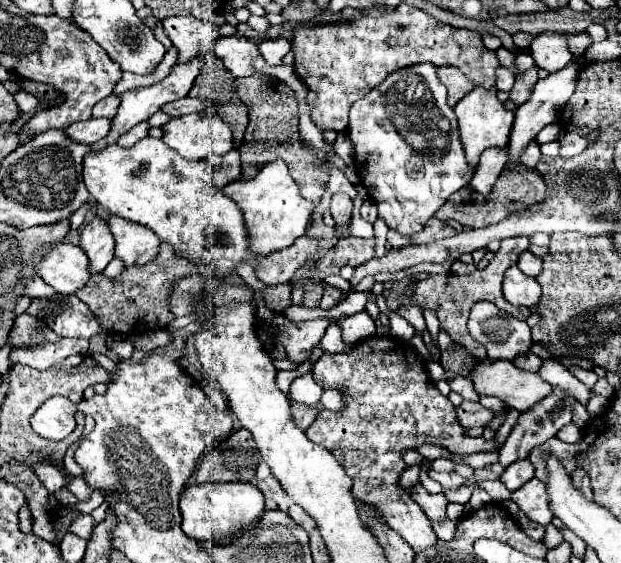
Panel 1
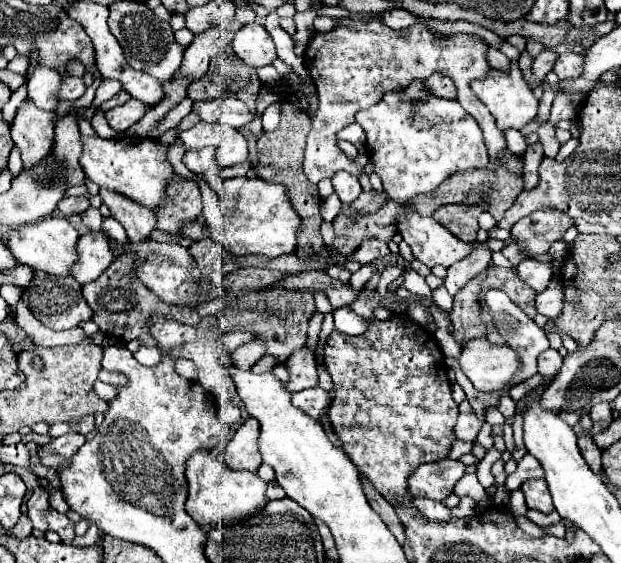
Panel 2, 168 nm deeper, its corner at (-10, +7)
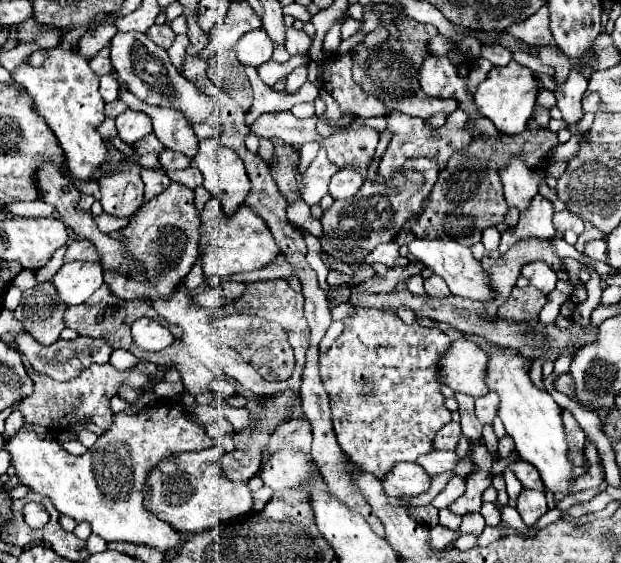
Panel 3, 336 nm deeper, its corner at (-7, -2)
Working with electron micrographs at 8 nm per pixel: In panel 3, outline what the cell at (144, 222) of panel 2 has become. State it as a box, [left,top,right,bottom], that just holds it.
[98,167,144,221]

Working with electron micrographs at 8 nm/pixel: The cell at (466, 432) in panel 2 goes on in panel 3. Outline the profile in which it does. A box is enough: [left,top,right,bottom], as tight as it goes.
[436,421,462,451]

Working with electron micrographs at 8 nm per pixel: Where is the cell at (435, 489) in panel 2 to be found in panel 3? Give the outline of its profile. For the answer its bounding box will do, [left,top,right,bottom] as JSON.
[382,463,432,499]

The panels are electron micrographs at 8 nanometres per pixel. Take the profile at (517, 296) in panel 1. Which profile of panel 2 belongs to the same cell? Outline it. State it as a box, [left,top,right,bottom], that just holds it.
[517,260,553,292]

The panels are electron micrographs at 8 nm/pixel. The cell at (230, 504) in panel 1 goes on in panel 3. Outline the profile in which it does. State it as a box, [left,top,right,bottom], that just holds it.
[146,445,254,533]

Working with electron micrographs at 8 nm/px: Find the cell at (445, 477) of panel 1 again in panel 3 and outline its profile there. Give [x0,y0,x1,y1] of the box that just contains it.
[460,513,486,535]

